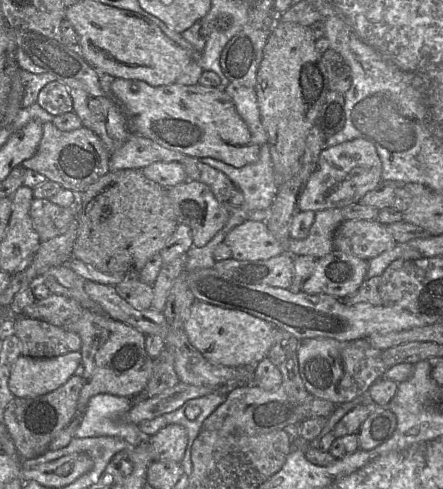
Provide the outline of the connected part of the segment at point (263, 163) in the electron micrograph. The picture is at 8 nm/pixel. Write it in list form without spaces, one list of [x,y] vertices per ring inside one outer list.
[[[269,145],[260,147],[256,162],[236,168],[210,157],[199,158],[203,163],[223,172],[244,195],[240,206],[248,215],[254,211],[266,211],[273,204],[279,185],[270,155]]]

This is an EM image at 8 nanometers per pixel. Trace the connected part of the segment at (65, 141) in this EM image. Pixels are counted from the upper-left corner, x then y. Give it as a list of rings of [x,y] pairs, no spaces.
[[[52,122],[42,124],[42,130],[42,138],[36,153],[23,161],[22,167],[38,172],[76,194],[81,194],[110,171],[111,153],[92,130],[81,127],[72,131],[61,131]]]

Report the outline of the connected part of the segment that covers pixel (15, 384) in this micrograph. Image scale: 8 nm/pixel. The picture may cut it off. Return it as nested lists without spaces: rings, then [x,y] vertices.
[[[79,351],[51,358],[20,355],[10,371],[8,387],[18,398],[32,398],[49,393],[63,385],[81,364]]]

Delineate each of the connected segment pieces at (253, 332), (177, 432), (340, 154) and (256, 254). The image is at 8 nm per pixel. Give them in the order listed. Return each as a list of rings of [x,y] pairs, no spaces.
[[[195,301],[183,325],[191,344],[211,363],[228,366],[255,366],[274,343],[271,323],[240,310],[226,309],[202,301]]]
[[[168,424],[149,437],[153,461],[174,461],[181,463],[187,446],[187,432],[178,424]]]
[[[356,138],[320,153],[317,167],[302,188],[297,202],[298,211],[321,211],[357,203],[367,192],[382,181],[382,164],[374,144],[365,138]]]
[[[246,220],[232,228],[223,240],[232,252],[232,258],[240,261],[267,260],[283,254],[282,245],[270,232],[266,222],[262,220]]]

